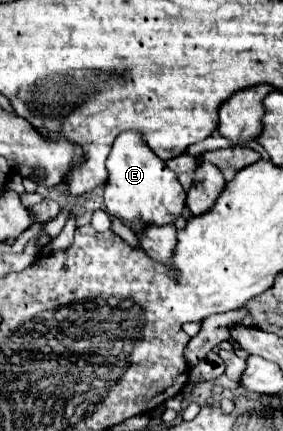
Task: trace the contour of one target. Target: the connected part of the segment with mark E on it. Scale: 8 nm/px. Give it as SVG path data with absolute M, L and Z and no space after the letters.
M125 131L115 139L113 149L107 157L107 171L109 171L109 183L105 185L105 207L111 217L129 225L131 231L141 233L149 225L173 225L177 221L177 217L183 213L185 189L177 181L177 175L159 157L155 157L155 153L145 145L145 141L139 137L139 133Z

